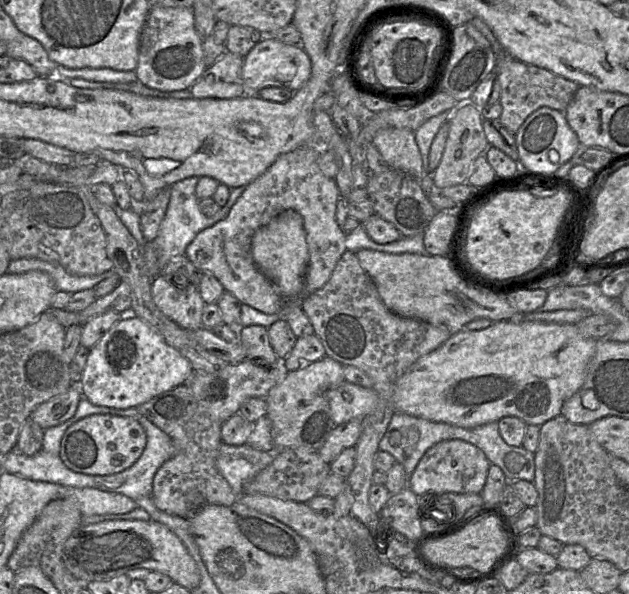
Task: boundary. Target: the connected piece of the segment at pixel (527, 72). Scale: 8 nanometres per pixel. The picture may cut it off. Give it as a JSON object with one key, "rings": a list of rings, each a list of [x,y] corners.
{"rings":[[[507,55],[498,59],[494,72],[501,86],[499,103],[502,106],[502,113],[499,121],[513,134],[531,113],[543,106],[564,112],[579,88],[576,82]]]}

